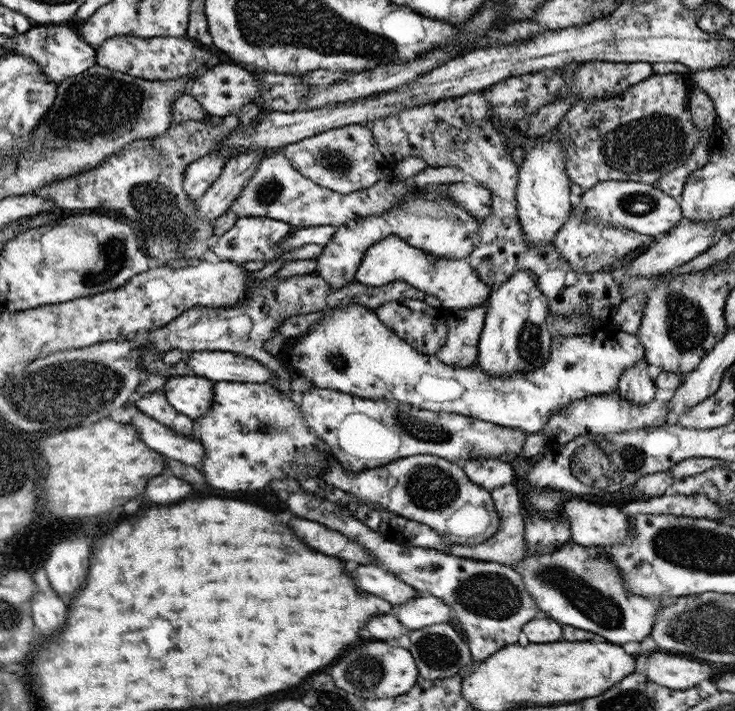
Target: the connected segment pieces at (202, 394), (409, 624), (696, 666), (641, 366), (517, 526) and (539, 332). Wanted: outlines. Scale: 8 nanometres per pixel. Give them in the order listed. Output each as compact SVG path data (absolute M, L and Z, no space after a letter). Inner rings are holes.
M194 374L168 378L162 393L182 414L197 420L208 413L214 401L214 382Z
M428 594L414 597L398 605L394 610L396 618L410 631L433 624L447 623L453 617L452 608L444 600Z
M656 652L644 668L644 676L659 686L671 690L687 690L697 687L704 679L714 680L718 672L712 672L710 665L683 656Z
M644 358L619 376L616 390L630 403L642 405L654 399L657 388L654 378L648 373L649 367Z
M510 482L502 487L495 488L494 490L491 490L490 493L495 504L495 509L498 510L500 516L500 529L490 538L487 538L486 542L478 543L476 546L460 546L458 543L450 544L446 542L446 553L477 561L514 564L514 561L526 557L527 554L524 546L524 505L520 502L520 494L518 494L515 482Z
M526 269L517 270L499 287L493 289L486 303L485 322L478 342L478 358L475 365L482 367L492 377L502 377L512 373L524 373L540 369L548 360L552 347L553 334L549 321L552 317L548 297L538 289L536 279Z

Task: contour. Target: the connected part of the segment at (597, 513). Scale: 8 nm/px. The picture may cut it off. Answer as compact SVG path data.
M566 500L559 512L564 512L560 517L570 523L571 540L585 547L622 544L628 538L628 515L616 506L600 508L588 502Z

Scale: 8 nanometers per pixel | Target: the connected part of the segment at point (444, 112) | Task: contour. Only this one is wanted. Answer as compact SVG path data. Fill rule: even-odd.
M474 91L461 97L440 99L424 105L414 105L402 109L394 115L384 115L368 121L366 126L372 131L376 144L385 162L400 162L408 157L417 156L426 161L429 167L452 167L464 172L466 179L482 184L491 190L493 198L493 214L500 219L518 220L518 202L516 192L518 187L519 166L510 156L500 134L487 120L489 114L488 101L482 93Z

